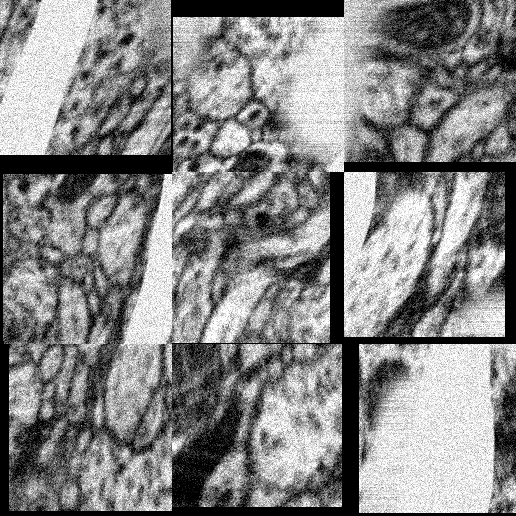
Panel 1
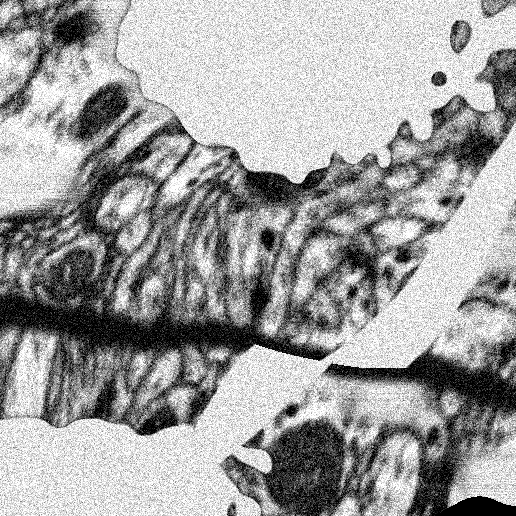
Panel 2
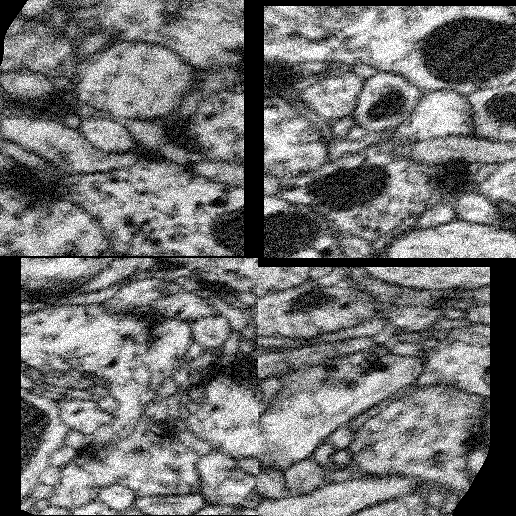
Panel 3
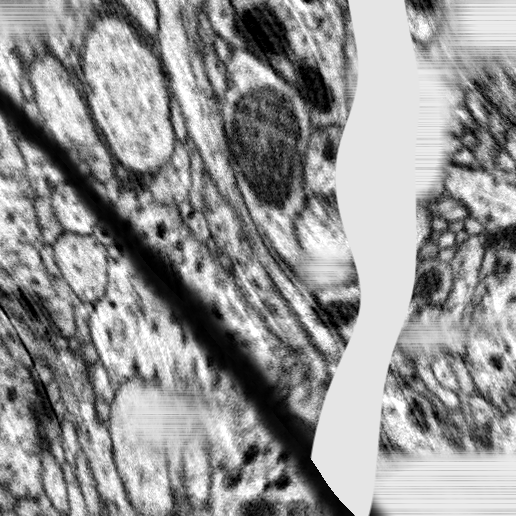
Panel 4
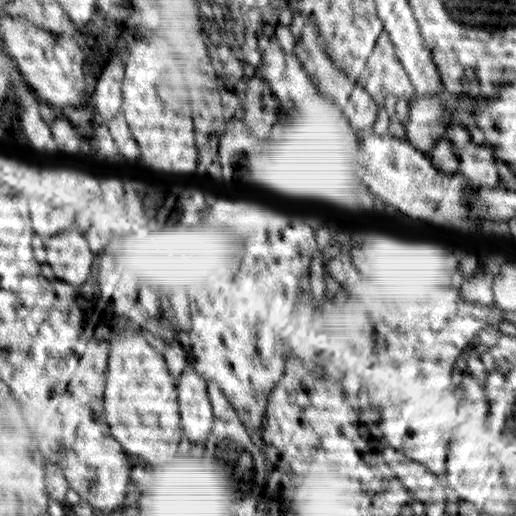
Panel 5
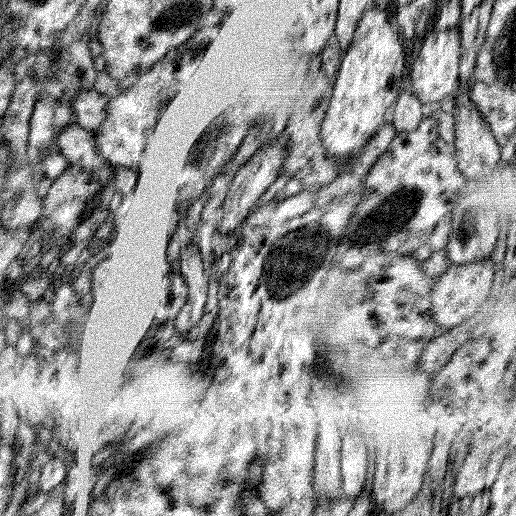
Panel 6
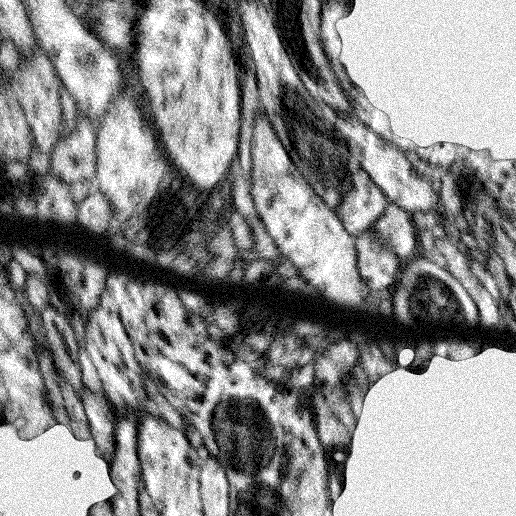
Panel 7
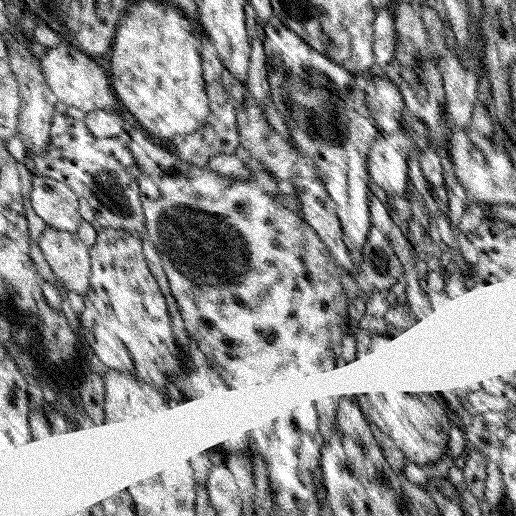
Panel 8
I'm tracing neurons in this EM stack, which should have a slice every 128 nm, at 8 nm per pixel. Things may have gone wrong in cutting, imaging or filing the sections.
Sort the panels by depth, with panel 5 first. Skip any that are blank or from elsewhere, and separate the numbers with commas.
5, 3, 6, 8, 4, 1, 7, 2

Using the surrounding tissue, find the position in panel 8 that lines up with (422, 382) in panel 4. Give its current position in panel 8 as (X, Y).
(447, 400)

